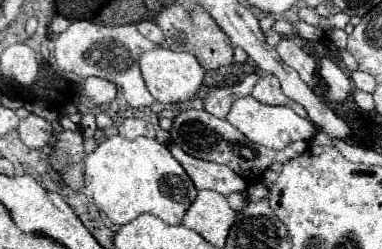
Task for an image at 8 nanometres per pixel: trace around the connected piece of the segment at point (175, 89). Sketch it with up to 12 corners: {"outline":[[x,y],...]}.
{"outline":[[145,51],[139,59],[159,103],[193,99],[203,67],[185,51]]}

